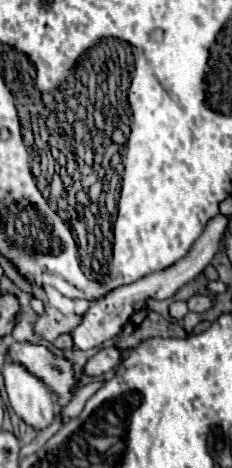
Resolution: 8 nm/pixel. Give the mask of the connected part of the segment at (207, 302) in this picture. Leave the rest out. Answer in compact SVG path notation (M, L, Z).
M195 294L195 296L191 296L191 298L187 300L187 308L189 308L191 312L205 312L205 310L209 310L213 304L215 304L215 298L213 298L213 296L207 296L207 294Z

